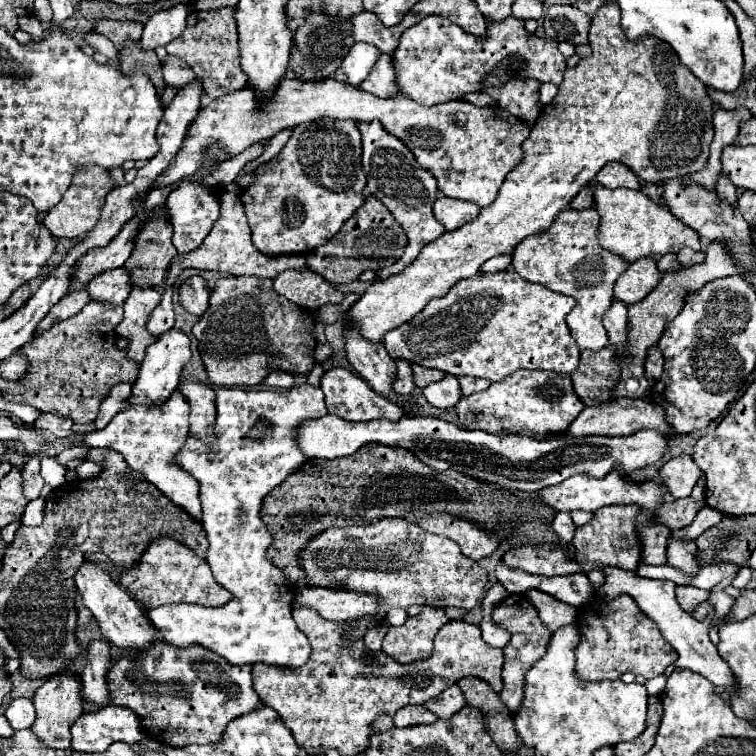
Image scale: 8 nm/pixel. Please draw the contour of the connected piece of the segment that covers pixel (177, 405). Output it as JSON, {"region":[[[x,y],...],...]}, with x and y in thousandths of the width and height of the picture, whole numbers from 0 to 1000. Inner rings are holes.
{"region":[[[231,517],[224,530],[213,538],[192,538],[192,536],[173,536],[171,544],[152,549],[152,554],[134,570],[120,570],[104,581],[97,581],[94,589],[115,591],[115,594],[149,594],[163,602],[168,615],[194,631],[197,639],[210,644],[216,655],[221,655],[231,668],[242,671],[253,684],[266,684],[266,665],[263,661],[263,639],[242,626],[231,612],[231,599],[245,589],[250,573],[250,533],[245,525]]]}

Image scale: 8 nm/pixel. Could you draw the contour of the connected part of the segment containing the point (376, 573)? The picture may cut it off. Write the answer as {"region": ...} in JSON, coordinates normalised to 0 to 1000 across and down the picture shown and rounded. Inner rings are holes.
{"region":[[[512,684],[483,697],[433,700],[406,721],[398,734],[398,750],[414,776],[456,771],[456,779],[501,787],[504,811],[499,816],[472,819],[475,827],[459,837],[462,845],[480,843],[485,829],[499,827],[520,803],[538,806],[544,800],[597,800],[626,806],[636,798],[644,774],[642,753],[636,753],[631,742],[618,739],[602,716],[565,705],[554,694],[530,684]]]}

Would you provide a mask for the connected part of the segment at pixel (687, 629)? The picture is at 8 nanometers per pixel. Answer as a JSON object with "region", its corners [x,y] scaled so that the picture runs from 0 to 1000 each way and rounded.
{"region":[[[798,750],[798,755],[803,758],[800,774],[792,779],[792,790],[798,795],[803,795],[803,792],[808,795],[808,792],[813,792],[821,784],[835,787],[843,795],[843,800],[856,811],[856,816],[861,816],[869,824],[869,829],[874,832],[877,843],[898,864],[898,872],[890,877],[893,885],[914,885],[919,890],[927,890],[943,906],[951,906],[962,917],[967,917],[967,909],[972,909],[972,896],[967,893],[967,885],[962,882],[962,877],[956,877],[956,872],[951,869],[948,856],[938,845],[938,821],[940,821],[940,813],[933,821],[922,821],[914,813],[909,813],[898,803],[898,798],[893,792],[893,771],[890,769],[848,766],[848,763],[837,761],[835,755],[824,755],[824,753],[816,753],[816,750]]]}

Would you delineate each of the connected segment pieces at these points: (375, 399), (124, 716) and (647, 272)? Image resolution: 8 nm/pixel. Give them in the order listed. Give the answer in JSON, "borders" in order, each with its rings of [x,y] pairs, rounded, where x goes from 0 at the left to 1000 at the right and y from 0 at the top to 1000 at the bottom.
{"borders":[[[[444,485],[430,492],[423,501],[423,512],[430,520],[430,533],[433,533],[435,546],[443,546],[456,557],[467,557],[467,560],[480,560],[480,557],[493,557],[493,554],[525,557],[533,552],[533,544],[528,536],[499,522],[493,515],[488,515],[488,509],[480,501],[475,501],[460,488]]],[[[136,935],[126,943],[110,943],[94,962],[94,972],[97,972],[97,983],[94,983],[94,991],[97,993],[104,993],[104,996],[136,996],[144,991],[147,983],[155,983],[155,980],[163,980],[163,983],[171,983],[171,985],[179,985],[184,983],[192,970],[187,967],[184,962],[184,951],[176,940],[165,938],[165,935]]],[[[864,340],[843,343],[832,351],[832,356],[813,374],[813,396],[827,403],[837,403],[853,396],[874,372],[877,361],[869,356]]]]}

